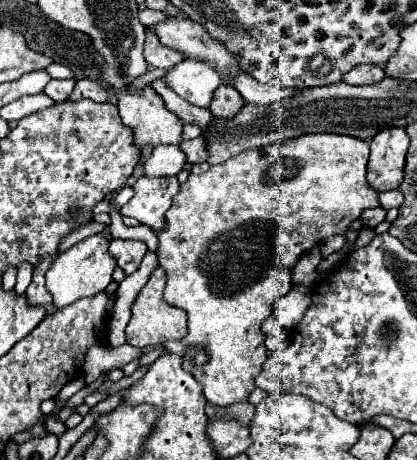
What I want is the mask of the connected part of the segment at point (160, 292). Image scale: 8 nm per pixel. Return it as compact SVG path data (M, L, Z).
M156 268L156 272L150 276L148 284L140 290L136 296L136 302L132 304L132 318L126 326L126 338L132 346L156 346L170 340L182 340L186 336L186 312L180 308L174 308L162 300L166 288L166 272L162 268Z

